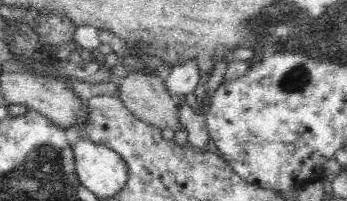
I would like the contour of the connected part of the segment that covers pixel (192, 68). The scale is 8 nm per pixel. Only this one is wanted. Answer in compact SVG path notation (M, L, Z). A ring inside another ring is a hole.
M192 59L181 65L174 63L171 71L163 75L167 92L176 99L181 94L192 98L192 93L199 86L200 74L202 72L198 61Z

